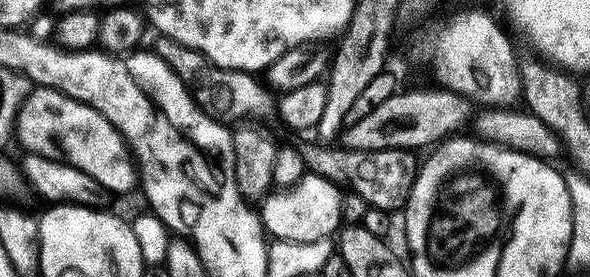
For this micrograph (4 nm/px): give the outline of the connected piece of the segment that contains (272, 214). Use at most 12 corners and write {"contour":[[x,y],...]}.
{"contour":[[318,174],[262,197],[268,237],[340,231],[344,193]]}

